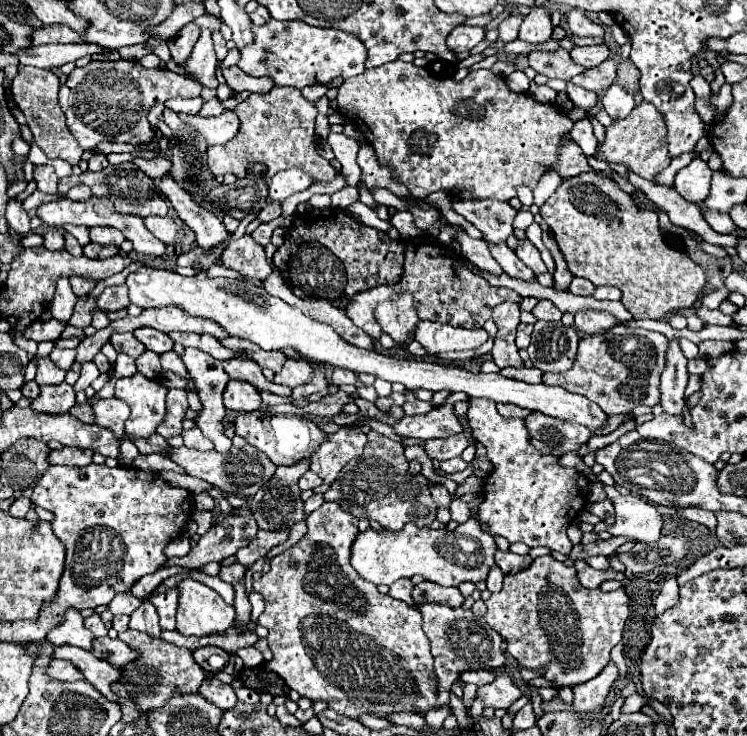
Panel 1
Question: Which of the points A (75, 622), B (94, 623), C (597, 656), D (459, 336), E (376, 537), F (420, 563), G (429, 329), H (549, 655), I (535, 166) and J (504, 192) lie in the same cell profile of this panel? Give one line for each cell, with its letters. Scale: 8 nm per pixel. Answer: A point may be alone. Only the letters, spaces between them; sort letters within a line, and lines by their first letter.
A
B
C H
D G
E F
I J

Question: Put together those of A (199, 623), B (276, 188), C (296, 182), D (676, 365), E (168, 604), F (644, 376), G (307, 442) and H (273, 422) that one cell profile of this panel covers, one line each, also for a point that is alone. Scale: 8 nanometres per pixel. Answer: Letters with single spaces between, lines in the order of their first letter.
A
B C
D
E
F
G H

